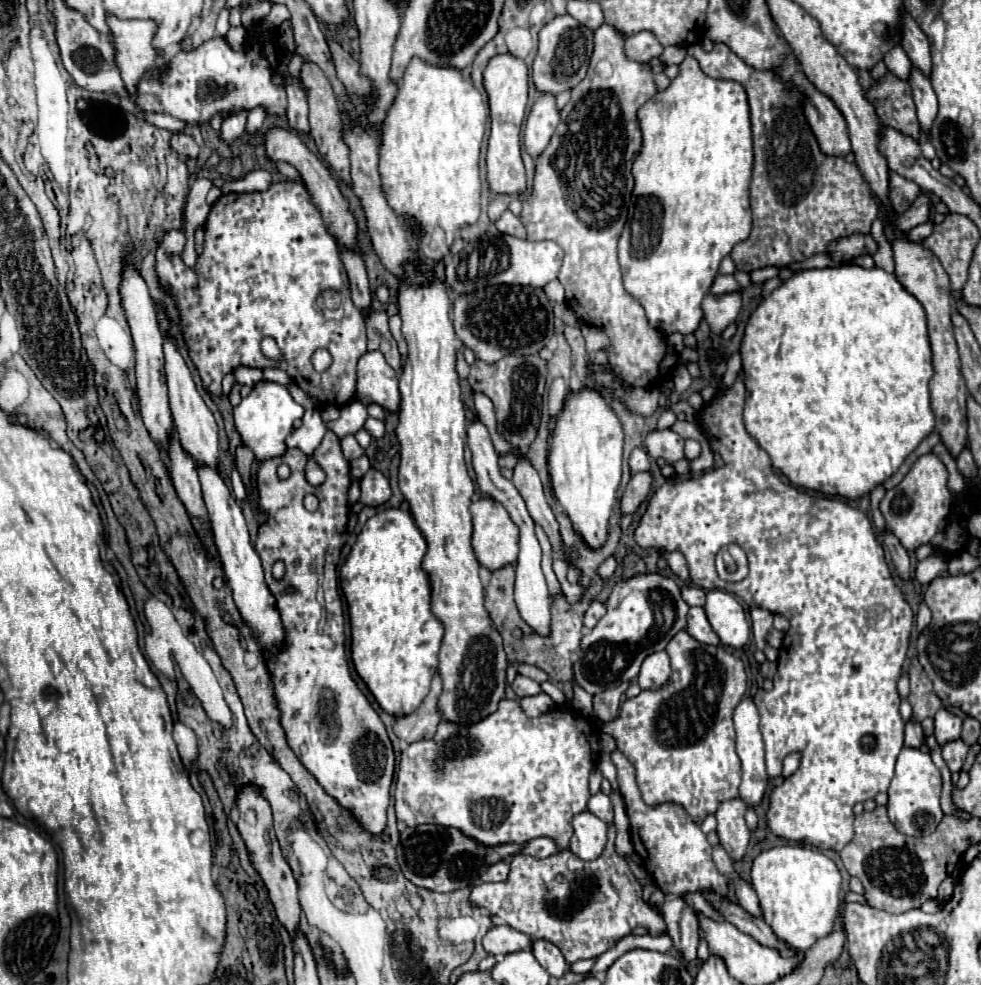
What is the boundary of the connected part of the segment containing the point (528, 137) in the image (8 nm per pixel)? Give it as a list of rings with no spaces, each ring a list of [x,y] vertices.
[[[539,92],[539,98],[535,100],[527,116],[523,136],[525,148],[533,158],[537,158],[545,150],[553,132],[557,130],[557,124],[559,124],[559,108],[555,104],[555,96],[549,96],[549,92]]]

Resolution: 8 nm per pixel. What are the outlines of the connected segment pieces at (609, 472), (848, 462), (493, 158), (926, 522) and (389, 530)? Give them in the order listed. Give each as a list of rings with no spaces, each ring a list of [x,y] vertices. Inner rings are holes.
[[[597,390],[569,394],[553,432],[549,476],[557,502],[569,516],[573,530],[589,548],[601,548],[607,540],[607,522],[621,482],[621,456],[623,428],[605,398]]]
[[[839,266],[839,268],[815,268],[815,270],[801,270],[793,274],[787,282],[783,282],[777,290],[773,290],[767,298],[759,302],[753,314],[747,320],[745,336],[741,340],[741,362],[745,374],[745,414],[743,422],[747,432],[759,442],[759,446],[769,454],[771,464],[775,470],[785,474],[795,486],[823,492],[829,496],[843,496],[843,498],[859,498],[869,494],[877,488],[885,478],[899,470],[905,458],[919,446],[919,442],[935,428],[935,416],[931,408],[929,388],[927,382],[933,376],[931,366],[931,348],[927,338],[927,324],[925,324],[925,310],[917,302],[915,296],[905,292],[905,288],[897,282],[895,274],[887,274],[881,268],[865,270],[861,266]]]
[[[499,54],[489,60],[483,84],[489,94],[489,108],[491,108],[491,134],[487,144],[487,182],[493,196],[507,194],[507,196],[521,196],[527,188],[525,166],[521,158],[521,122],[528,105],[529,72],[525,62],[511,56]]]
[[[929,452],[915,460],[901,484],[885,492],[879,510],[905,550],[915,550],[923,544],[929,544],[929,540],[939,532],[941,522],[949,516],[953,494],[947,488],[947,478],[949,472],[945,464],[933,452]]]
[[[385,508],[369,518],[357,536],[345,564],[339,572],[339,582],[349,606],[351,622],[351,658],[357,674],[365,680],[379,706],[395,716],[411,714],[429,694],[431,678],[437,670],[437,656],[445,628],[431,612],[431,580],[421,568],[427,542],[417,528],[407,508]]]

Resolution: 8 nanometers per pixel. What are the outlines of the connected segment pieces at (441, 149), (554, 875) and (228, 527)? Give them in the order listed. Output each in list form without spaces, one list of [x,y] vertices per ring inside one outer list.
[[[413,58],[399,84],[397,98],[385,118],[381,148],[379,148],[379,172],[389,206],[399,220],[413,216],[423,228],[425,236],[419,238],[419,252],[429,260],[443,260],[449,254],[449,246],[457,238],[457,232],[471,226],[479,218],[479,150],[485,134],[487,106],[481,92],[475,88],[471,76],[459,68],[441,68],[427,64],[421,58]]]
[[[611,824],[607,846],[599,858],[585,862],[569,848],[543,860],[517,854],[511,858],[509,878],[497,884],[477,884],[471,890],[471,902],[487,908],[533,940],[557,944],[565,960],[573,964],[583,958],[601,956],[635,926],[646,928],[651,936],[666,932],[661,914],[643,901],[642,893],[643,887],[633,876],[627,860],[615,850],[615,826]]]
[[[197,464],[197,472],[199,472],[201,490],[203,490],[203,500],[205,500],[205,506],[209,512],[209,522],[211,522],[211,528],[215,534],[219,560],[225,570],[225,580],[233,590],[235,604],[237,604],[241,616],[245,618],[245,622],[251,626],[257,642],[267,650],[277,650],[283,640],[283,626],[279,620],[279,612],[275,610],[275,598],[269,592],[269,588],[265,586],[261,560],[249,540],[249,532],[247,532],[245,518],[241,514],[241,508],[237,506],[227,482],[223,480],[223,476],[217,468],[207,466],[207,464]]]

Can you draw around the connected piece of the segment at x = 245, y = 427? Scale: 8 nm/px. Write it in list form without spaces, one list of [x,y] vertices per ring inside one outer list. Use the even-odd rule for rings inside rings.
[[[259,380],[253,386],[251,394],[243,398],[239,406],[233,408],[237,432],[241,434],[241,440],[255,452],[257,462],[285,454],[285,438],[293,430],[293,420],[301,416],[303,416],[303,406],[299,406],[291,398],[289,390],[277,382],[267,382],[267,380]]]

